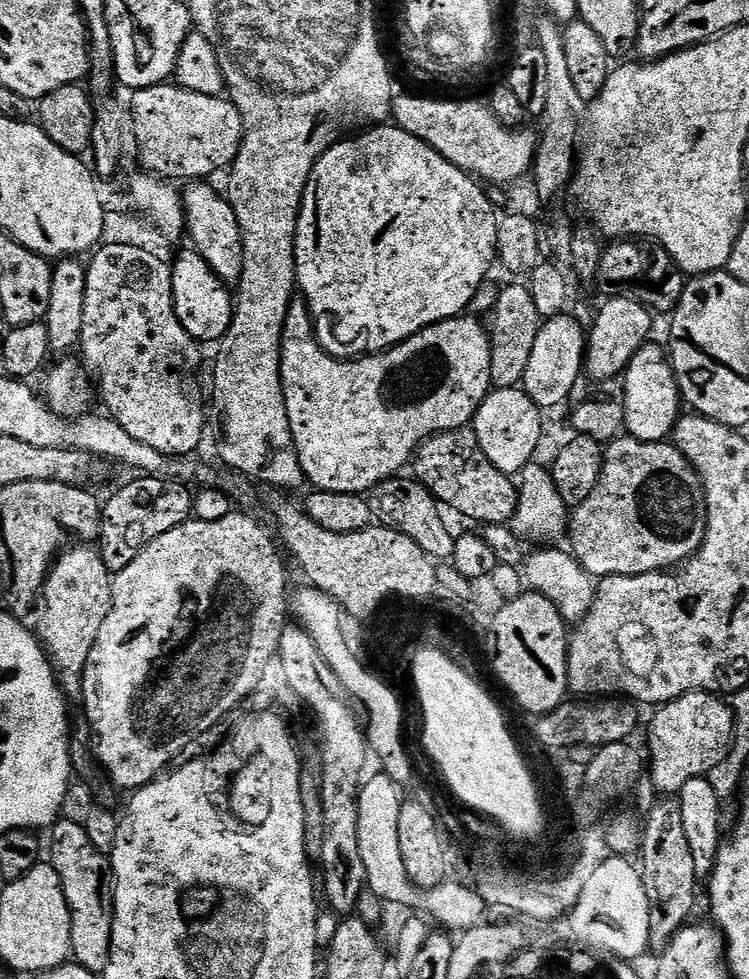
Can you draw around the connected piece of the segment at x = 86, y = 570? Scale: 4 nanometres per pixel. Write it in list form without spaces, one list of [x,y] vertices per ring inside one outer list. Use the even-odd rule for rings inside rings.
[[[72,546],[61,551],[49,568],[48,577],[44,579],[31,611],[36,623],[34,635],[52,661],[57,680],[69,693],[80,692],[90,650],[111,605],[112,582],[99,551],[92,546]]]

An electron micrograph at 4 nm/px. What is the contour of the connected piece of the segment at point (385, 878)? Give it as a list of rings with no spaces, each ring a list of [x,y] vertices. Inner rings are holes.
[[[393,780],[363,781],[358,805],[358,846],[362,850],[362,862],[366,866],[367,887],[385,902],[404,900],[413,889],[412,880],[406,874],[406,862],[402,862],[402,850],[398,850],[398,814],[402,803],[401,789]]]

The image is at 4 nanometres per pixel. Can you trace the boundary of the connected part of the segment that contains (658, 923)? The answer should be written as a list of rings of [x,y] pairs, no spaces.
[[[660,798],[646,815],[642,824],[642,843],[638,851],[638,869],[642,886],[645,887],[650,908],[651,943],[663,946],[675,932],[689,923],[688,915],[696,904],[694,856],[686,842],[686,830],[682,830],[682,810],[679,799]]]

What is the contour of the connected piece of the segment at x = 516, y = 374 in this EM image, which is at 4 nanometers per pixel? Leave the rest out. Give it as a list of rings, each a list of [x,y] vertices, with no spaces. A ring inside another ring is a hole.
[[[522,283],[512,284],[500,292],[496,305],[492,308],[492,328],[490,324],[490,339],[492,341],[492,357],[490,358],[490,374],[492,375],[492,388],[514,388],[523,381],[526,374],[526,362],[530,362],[530,350],[534,350],[534,338],[538,338],[542,319],[534,304],[529,289]]]

